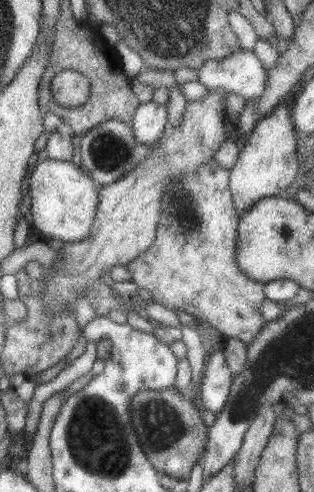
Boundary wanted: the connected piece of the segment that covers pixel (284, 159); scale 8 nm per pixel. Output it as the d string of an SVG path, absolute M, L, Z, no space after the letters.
M277 104L269 115L256 121L228 170L228 188L238 215L261 198L286 198L285 189L298 171L296 142L290 110L285 104Z

